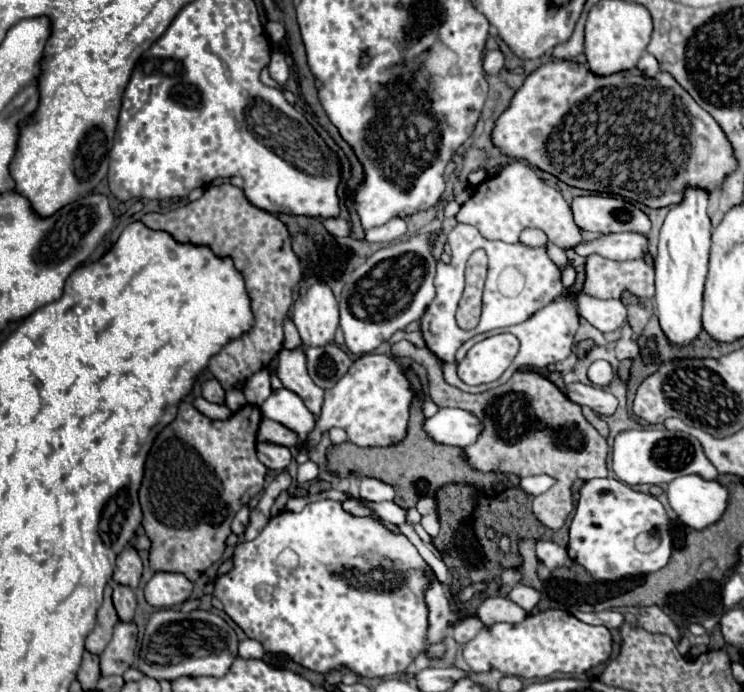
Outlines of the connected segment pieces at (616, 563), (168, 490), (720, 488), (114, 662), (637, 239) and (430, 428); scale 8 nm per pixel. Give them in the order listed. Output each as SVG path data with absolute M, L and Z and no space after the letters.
M595 478L583 482L569 526L567 554L595 580L613 582L625 576L657 572L667 566L671 552L671 518L655 496L637 492L617 478Z
M179 404L179 414L177 418L167 426L163 428L163 432L157 436L153 448L151 448L151 454L145 462L145 478L143 478L143 484L141 484L141 490L139 490L139 502L141 502L141 508L143 508L143 528L151 540L151 550L149 550L149 566L153 572L159 572L159 570L165 570L165 572L181 572L185 574L191 582L195 582L211 564L219 562L223 552L225 552L225 540L227 536L231 534L231 520L235 516L235 512L249 502L251 496L259 494L263 490L263 484L265 484L265 474L267 474L267 468L259 462L257 458L257 452L255 452L255 436L257 436L257 428L259 428L259 422L261 422L261 410L257 406L245 406L241 408L239 412L235 412L229 420L211 420L207 416L203 416L195 406L191 404Z
M695 474L669 482L667 498L679 520L695 530L715 524L727 508L727 488L717 480L703 480Z
M117 622L111 642L101 654L101 676L123 674L135 662L135 644L137 644L137 626Z
M621 232L621 234L603 236L599 240L583 242L575 246L575 252L581 256L589 256L595 252L613 260L635 260L635 258L643 258L647 254L647 248L649 248L649 240L645 234Z
M441 408L433 418L427 418L425 430L439 444L465 448L475 444L479 432L483 432L483 424L467 410Z

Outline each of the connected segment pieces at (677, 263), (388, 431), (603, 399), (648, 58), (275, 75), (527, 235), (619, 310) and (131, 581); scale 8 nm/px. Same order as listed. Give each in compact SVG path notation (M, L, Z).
M687 188L685 200L673 206L659 234L659 252L655 258L655 312L663 334L673 346L687 346L701 326L701 298L707 276L707 258L711 246L711 222L707 216L707 192Z
M365 354L357 358L349 372L329 390L325 390L325 402L323 402L323 412L317 420L315 430L309 434L309 446L315 446L321 440L321 434L333 426L343 428L349 436L349 440L357 446L395 446L407 436L407 420L409 420L409 410L411 410L411 400L413 400L413 388L401 370L399 362L393 356L385 354Z
M569 384L567 394L573 402L577 402L581 406L589 406L599 416L613 416L617 410L617 398L597 386Z
M647 52L641 56L641 60L639 60L637 68L641 70L641 74L643 74L643 76L649 76L649 78L651 78L651 76L655 76L655 74L659 72L659 64L657 64L657 60L655 60L651 54L647 54Z
M273 50L271 52L271 62L269 62L269 74L277 84L285 84L289 78L289 66L285 62L285 56L281 54L281 50Z
M525 230L523 236L519 238L519 242L521 244L527 244L529 248L541 248L541 246L547 244L547 238L539 230Z
M577 294L577 300L579 314L601 332L617 330L627 320L627 306L621 300L597 300L585 294Z
M125 548L119 556L117 556L117 566L113 572L113 582L129 586L129 588L137 588L139 580L143 574L143 564L139 554L133 548Z

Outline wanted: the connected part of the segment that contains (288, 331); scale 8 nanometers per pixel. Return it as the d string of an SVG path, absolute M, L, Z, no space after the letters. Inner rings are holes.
M287 318L285 320L285 344L283 344L283 348L285 350L295 350L295 348L299 348L303 342L301 342L301 338L299 338L299 332L297 332L297 328L295 328L295 324Z

